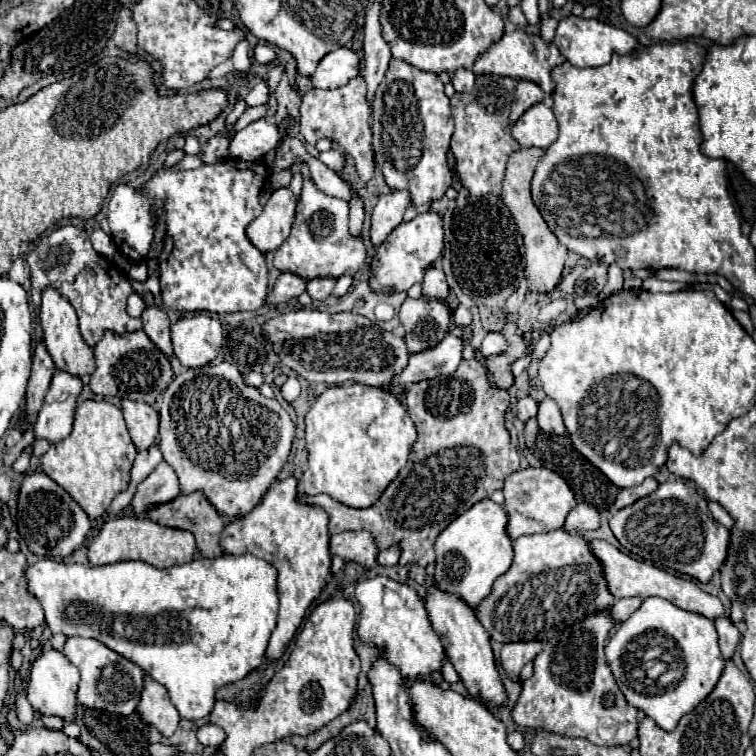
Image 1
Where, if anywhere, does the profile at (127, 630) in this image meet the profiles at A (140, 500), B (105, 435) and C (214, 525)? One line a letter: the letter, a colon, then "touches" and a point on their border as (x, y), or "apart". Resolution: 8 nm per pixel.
A: apart
B: apart
C: touches (210, 557)

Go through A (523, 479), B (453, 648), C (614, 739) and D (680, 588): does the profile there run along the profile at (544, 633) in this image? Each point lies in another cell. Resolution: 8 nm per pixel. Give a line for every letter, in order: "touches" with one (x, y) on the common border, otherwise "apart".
A: touches (537, 533)
B: touches (482, 625)
C: touches (576, 622)
D: touches (601, 570)

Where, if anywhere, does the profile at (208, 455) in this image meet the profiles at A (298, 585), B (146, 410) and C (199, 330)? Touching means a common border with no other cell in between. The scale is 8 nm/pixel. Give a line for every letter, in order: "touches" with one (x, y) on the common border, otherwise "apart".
A: touches (256, 506)
B: touches (159, 422)
C: touches (201, 365)

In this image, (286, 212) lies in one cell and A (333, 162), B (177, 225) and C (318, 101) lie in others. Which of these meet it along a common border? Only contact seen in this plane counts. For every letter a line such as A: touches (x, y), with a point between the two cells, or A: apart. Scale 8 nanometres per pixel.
A: apart
B: touches (248, 237)
C: apart

